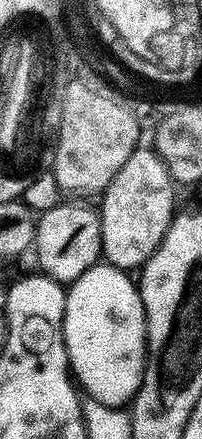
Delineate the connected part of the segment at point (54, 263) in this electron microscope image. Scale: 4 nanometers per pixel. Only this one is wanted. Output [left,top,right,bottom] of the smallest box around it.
[33,202,103,282]

